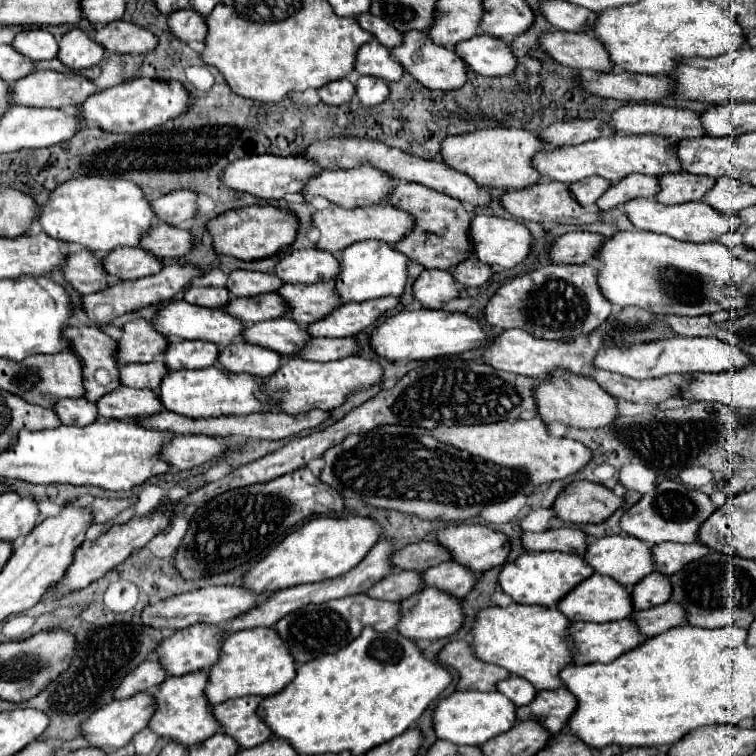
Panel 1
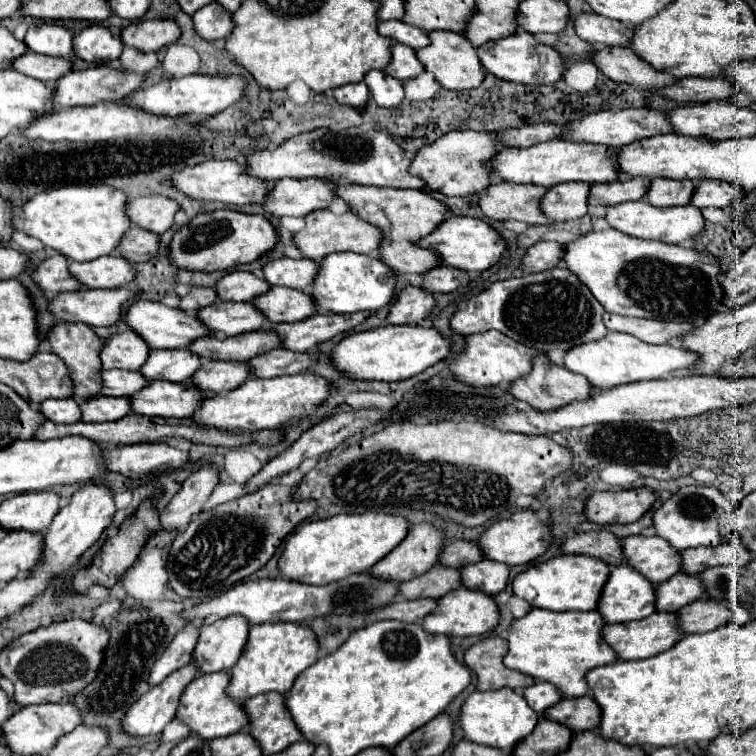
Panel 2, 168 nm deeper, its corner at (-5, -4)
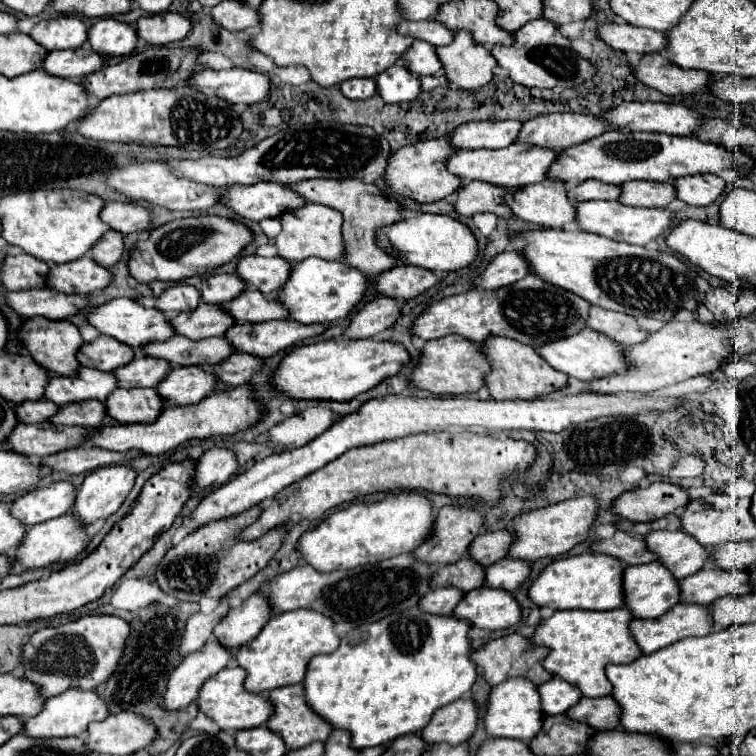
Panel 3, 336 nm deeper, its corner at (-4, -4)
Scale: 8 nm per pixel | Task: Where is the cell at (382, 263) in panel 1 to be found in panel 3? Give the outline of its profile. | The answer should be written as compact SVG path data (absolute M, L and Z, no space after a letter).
M307 258L293 266L289 280L281 288L277 300L281 300L289 308L291 320L301 324L313 322L335 322L347 318L349 312L365 298L367 294L367 276L357 272L357 268L341 262L341 260L323 260L323 258Z

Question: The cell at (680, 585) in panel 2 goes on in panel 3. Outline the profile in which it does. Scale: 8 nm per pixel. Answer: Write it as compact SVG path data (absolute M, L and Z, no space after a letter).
M701 568L693 576L679 580L679 588L681 588L679 602L683 604L711 604L719 596L747 594L751 590L747 572L719 568Z

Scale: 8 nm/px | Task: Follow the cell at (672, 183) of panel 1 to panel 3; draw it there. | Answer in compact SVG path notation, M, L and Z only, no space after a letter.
M629 182L629 184L623 184L621 188L623 188L623 194L619 202L627 206L667 208L677 198L675 186L671 182Z

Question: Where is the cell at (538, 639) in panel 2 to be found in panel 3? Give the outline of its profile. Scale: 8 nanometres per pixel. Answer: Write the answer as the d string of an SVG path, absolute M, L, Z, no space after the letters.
M615 608L615 610L607 611L557 610L551 618L543 620L535 628L535 632L529 636L529 640L533 646L549 648L549 654L543 658L543 668L547 672L571 682L583 696L599 698L599 696L609 696L609 692L611 692L611 684L605 676L605 666L607 664L629 664L641 656L641 650L637 648L635 640L631 638L631 632L629 632L631 620L633 620L633 616L629 614L627 608Z

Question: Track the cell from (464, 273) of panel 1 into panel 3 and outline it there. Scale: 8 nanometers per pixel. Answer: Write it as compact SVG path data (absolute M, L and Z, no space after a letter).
M399 264L377 278L377 290L397 300L415 298L439 284L441 278L435 272L425 272L423 268L409 268L409 264Z

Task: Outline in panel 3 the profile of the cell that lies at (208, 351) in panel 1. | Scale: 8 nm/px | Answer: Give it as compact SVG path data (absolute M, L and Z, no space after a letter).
M151 356L133 358L129 364L115 370L121 388L155 388L169 370L175 368L167 360L157 360Z

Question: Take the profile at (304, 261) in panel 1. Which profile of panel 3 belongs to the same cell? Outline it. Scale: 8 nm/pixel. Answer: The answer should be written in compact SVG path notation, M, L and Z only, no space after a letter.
M245 256L237 264L237 274L241 276L241 280L245 280L245 284L261 290L263 294L271 294L277 292L281 284L285 284L289 268L293 268L293 264L289 260L281 260L281 256Z

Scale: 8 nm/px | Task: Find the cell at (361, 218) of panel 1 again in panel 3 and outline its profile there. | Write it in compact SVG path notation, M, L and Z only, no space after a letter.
M309 202L299 210L285 212L281 216L281 222L283 222L283 230L275 238L275 246L279 254L289 262L296 263L311 256L325 260L343 260L345 242L341 240L341 214L337 210Z

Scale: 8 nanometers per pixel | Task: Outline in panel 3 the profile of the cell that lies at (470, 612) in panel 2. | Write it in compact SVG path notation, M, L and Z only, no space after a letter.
M489 586L467 592L451 614L459 620L469 620L473 628L503 630L519 622L521 610L513 594Z

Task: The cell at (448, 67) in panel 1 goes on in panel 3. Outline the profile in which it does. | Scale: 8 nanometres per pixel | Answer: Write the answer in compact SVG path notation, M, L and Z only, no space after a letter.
M457 30L453 44L435 48L449 84L455 84L463 90L477 90L491 82L493 68L497 66L495 58L481 44L471 40L471 34Z

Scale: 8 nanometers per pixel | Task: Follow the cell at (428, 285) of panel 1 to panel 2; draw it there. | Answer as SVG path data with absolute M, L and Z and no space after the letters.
M406 286L390 306L386 316L388 324L414 324L426 318L434 308L434 296L418 286Z

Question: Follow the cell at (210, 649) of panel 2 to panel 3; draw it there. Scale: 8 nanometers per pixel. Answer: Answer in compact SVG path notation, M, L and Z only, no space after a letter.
M251 594L239 608L229 610L229 614L213 628L219 644L225 648L239 648L251 642L273 616L265 600L263 594Z

